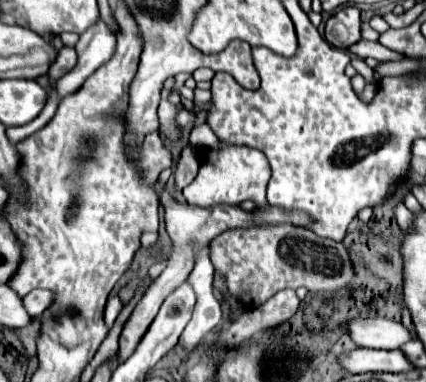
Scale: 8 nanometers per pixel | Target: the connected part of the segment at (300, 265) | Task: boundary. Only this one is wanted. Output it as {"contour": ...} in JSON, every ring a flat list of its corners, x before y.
{"contour":[[276,225,274,229,228,229,212,239,212,261,216,273,224,275,228,285,228,295,236,299,240,305,240,313,258,309,264,305,274,293,282,289,298,289,306,287,310,293,342,293,350,287,354,281,354,265,350,259,348,249,338,243,324,237,318,237,310,229,298,229,294,225]]}

